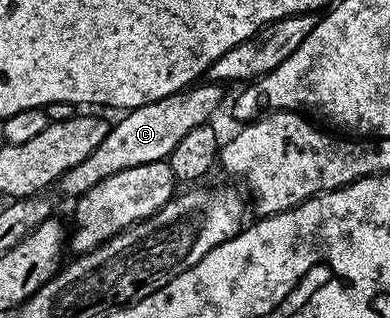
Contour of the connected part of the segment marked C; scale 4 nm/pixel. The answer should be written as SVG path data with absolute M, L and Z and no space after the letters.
M215 82L198 83L179 93L164 96L154 103L127 110L121 116L124 118L109 128L106 139L102 139L102 143L98 143L98 147L90 151L90 155L86 155L82 163L78 163L78 167L70 167L61 175L58 188L69 199L75 199L118 171L142 167L142 163L165 160L187 132L196 126L207 124L212 119L211 116L222 101L221 90L223 91L223 88Z

